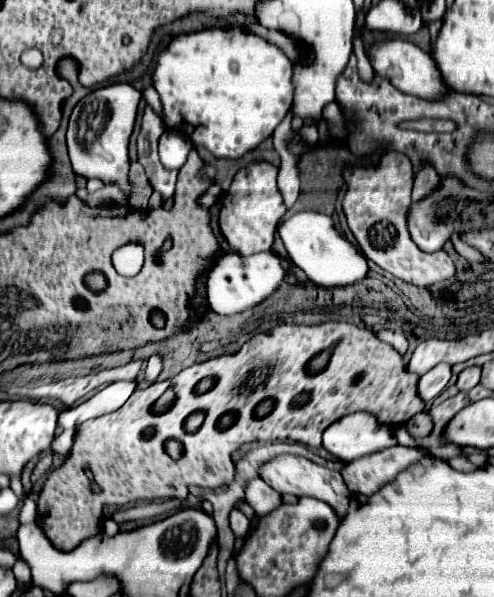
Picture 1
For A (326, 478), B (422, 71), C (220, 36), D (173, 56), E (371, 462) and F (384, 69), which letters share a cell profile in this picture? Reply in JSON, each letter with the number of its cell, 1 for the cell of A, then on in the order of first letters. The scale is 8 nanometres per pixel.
{"A":1,"B":2,"C":3,"D":3,"E":4,"F":2}

